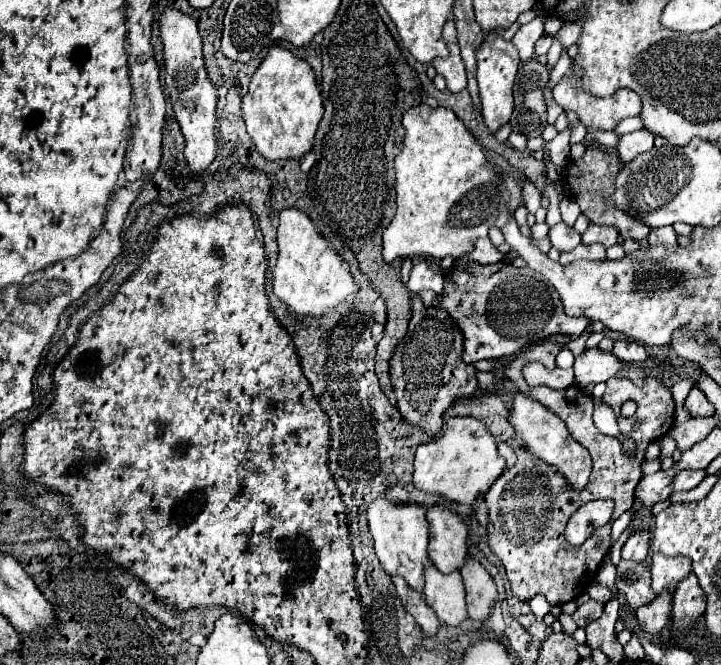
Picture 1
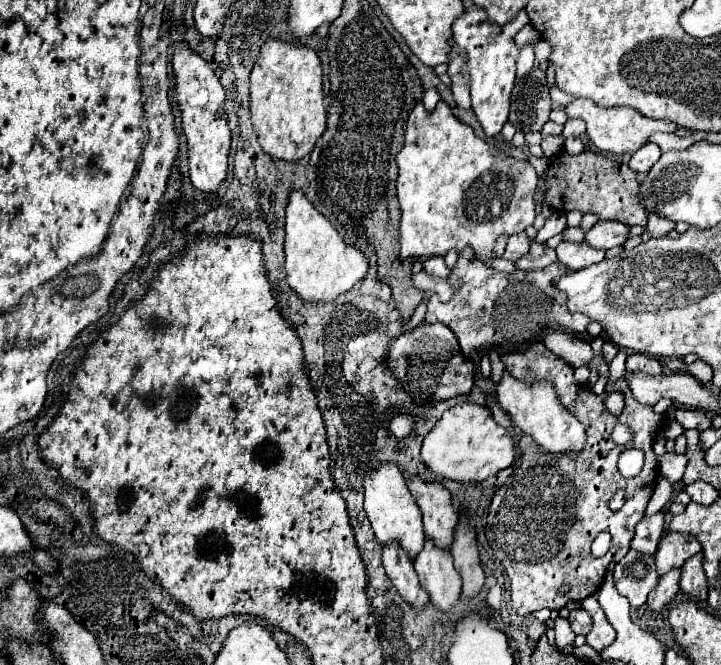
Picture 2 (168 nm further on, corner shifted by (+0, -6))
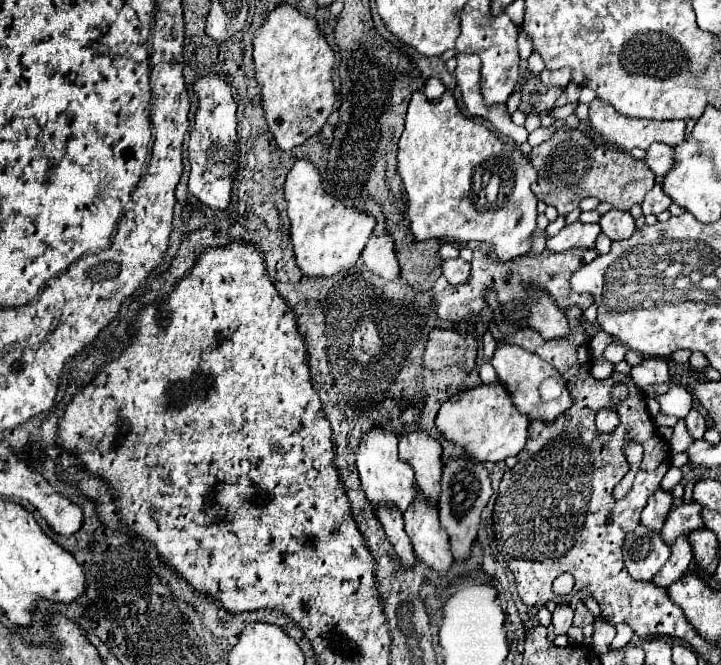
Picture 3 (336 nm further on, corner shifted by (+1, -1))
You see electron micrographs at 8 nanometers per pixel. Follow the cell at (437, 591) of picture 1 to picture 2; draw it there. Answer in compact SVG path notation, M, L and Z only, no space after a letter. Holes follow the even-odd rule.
M427 538L413 564L431 602L441 610L449 610L461 594L461 578L453 568L451 552L435 546L435 542Z

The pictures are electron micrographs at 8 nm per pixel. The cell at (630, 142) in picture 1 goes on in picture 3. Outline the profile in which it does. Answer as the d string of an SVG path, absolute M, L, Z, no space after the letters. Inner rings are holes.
M654 143L646 151L644 161L656 177L664 177L668 173L668 169L674 165L674 147L670 147L666 143Z

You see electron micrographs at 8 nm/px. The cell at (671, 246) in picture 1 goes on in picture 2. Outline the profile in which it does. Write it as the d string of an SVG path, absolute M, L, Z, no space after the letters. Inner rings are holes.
M649 214L649 224L647 224L647 232L653 236L653 238L659 238L659 236L665 236L669 230L673 230L673 222L665 216L659 216L659 214Z

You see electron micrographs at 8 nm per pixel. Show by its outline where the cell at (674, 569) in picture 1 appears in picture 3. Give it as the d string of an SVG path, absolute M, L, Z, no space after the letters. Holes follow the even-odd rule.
M690 501L690 503L680 503L668 513L668 519L660 531L666 545L672 545L678 537L688 537L694 529L702 527L700 509L702 507L696 501Z

